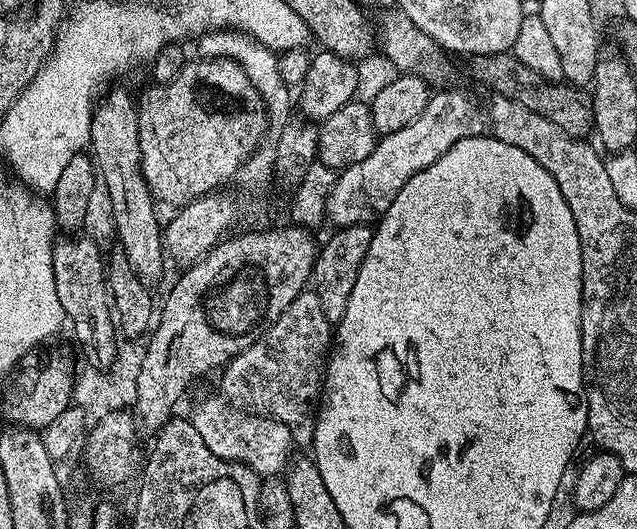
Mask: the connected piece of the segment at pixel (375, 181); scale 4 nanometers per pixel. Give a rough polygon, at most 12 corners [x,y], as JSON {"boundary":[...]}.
{"boundary":[[464,91],[381,135],[337,175],[325,217],[377,223],[416,172],[488,122]]}

